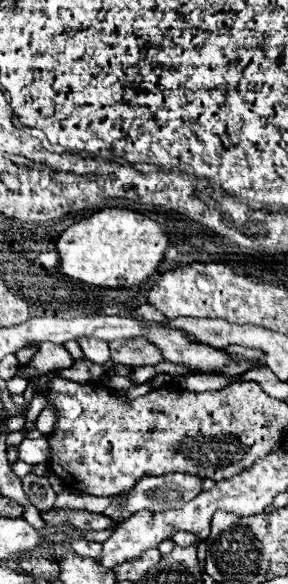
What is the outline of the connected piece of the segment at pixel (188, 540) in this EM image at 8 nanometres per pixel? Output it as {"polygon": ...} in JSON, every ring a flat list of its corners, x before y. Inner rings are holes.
{"polygon":[[178,531,176,535,170,537,170,541,174,541,176,545,182,545,182,547,188,547,188,545,198,545,200,539,196,539,196,535,192,533,186,533,186,531]]}

